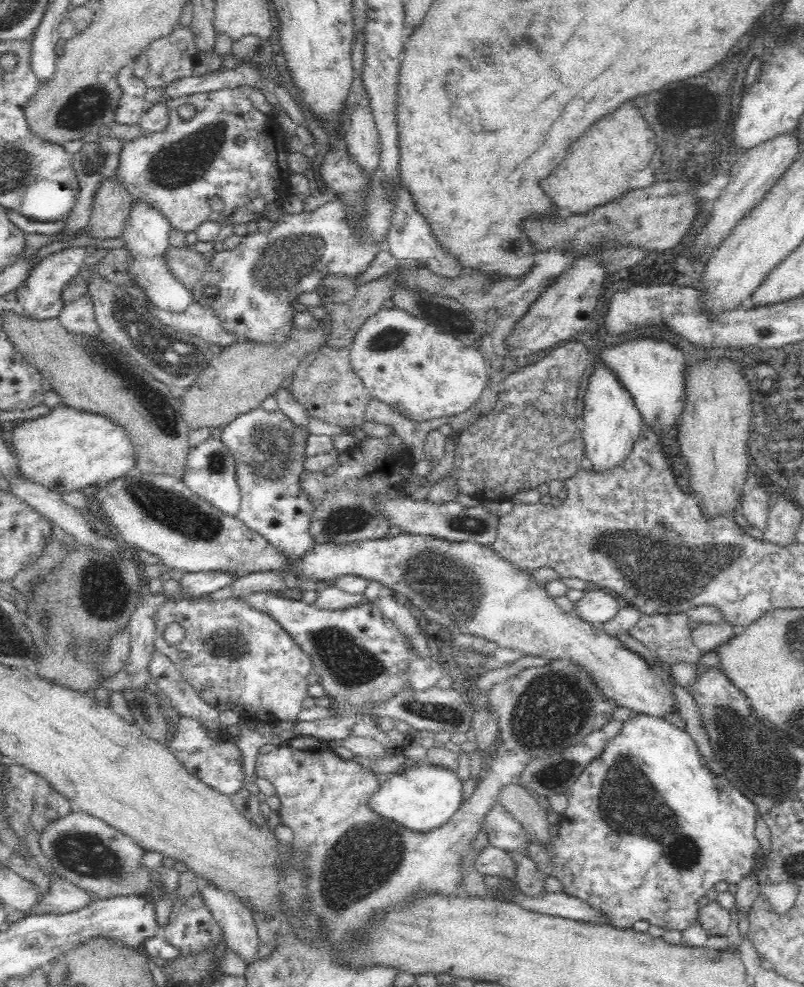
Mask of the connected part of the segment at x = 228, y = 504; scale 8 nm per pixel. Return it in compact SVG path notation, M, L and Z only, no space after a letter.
M209 437L198 446L191 448L182 481L194 495L206 500L216 510L235 516L241 508L241 493L234 467L234 459L220 439Z

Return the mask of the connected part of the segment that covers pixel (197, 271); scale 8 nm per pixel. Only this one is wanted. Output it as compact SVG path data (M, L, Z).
M172 245L166 252L170 272L174 273L174 277L184 283L184 287L188 290L191 290L200 280L203 270L206 268L204 257L204 254L196 252L196 250Z

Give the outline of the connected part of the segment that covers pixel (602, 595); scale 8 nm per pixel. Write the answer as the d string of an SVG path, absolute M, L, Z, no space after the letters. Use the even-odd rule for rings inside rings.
M588 587L584 596L574 603L571 613L595 625L608 622L616 616L620 598L608 589Z

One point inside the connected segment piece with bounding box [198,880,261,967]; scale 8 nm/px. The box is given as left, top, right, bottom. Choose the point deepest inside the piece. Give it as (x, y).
(239, 930)

